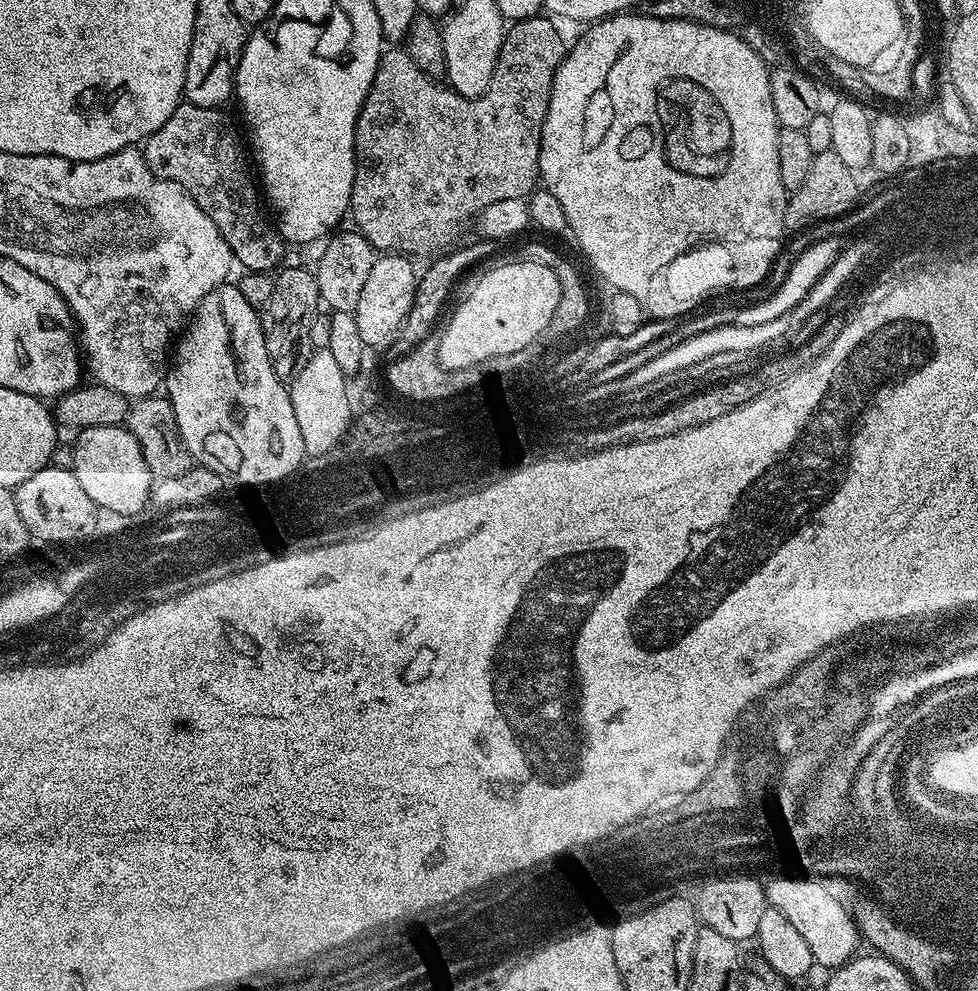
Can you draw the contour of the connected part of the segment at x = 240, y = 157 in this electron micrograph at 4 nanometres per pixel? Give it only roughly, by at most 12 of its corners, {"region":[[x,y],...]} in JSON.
{"region":[[180,103],[143,141],[235,263],[281,267],[249,149],[220,108]]}

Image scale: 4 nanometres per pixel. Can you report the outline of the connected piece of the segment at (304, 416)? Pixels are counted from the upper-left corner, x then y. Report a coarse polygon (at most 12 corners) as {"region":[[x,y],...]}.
{"region":[[328,347],[290,381],[305,453],[344,432],[344,371]]}

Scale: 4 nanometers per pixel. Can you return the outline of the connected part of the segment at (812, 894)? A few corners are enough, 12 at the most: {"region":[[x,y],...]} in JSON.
{"region":[[767,881],[766,900],[817,965],[857,955],[858,924],[832,890]]}

